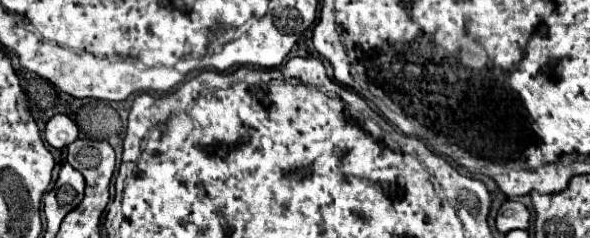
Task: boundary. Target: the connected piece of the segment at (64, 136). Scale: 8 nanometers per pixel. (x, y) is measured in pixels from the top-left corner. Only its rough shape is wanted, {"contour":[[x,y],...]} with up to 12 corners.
{"contour":[[63,114],[45,126],[45,140],[65,148],[77,140],[77,126]]}

